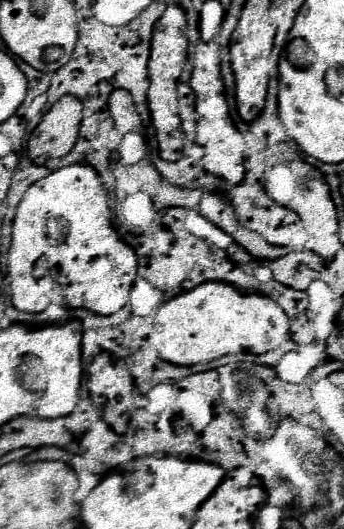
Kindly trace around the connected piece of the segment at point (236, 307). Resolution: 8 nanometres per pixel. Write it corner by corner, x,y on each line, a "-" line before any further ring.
219,281
201,283
169,303
163,303
149,333
153,349
163,361
173,365
195,365
241,351
261,355
277,349
287,339
289,319
277,303
259,293
241,293

